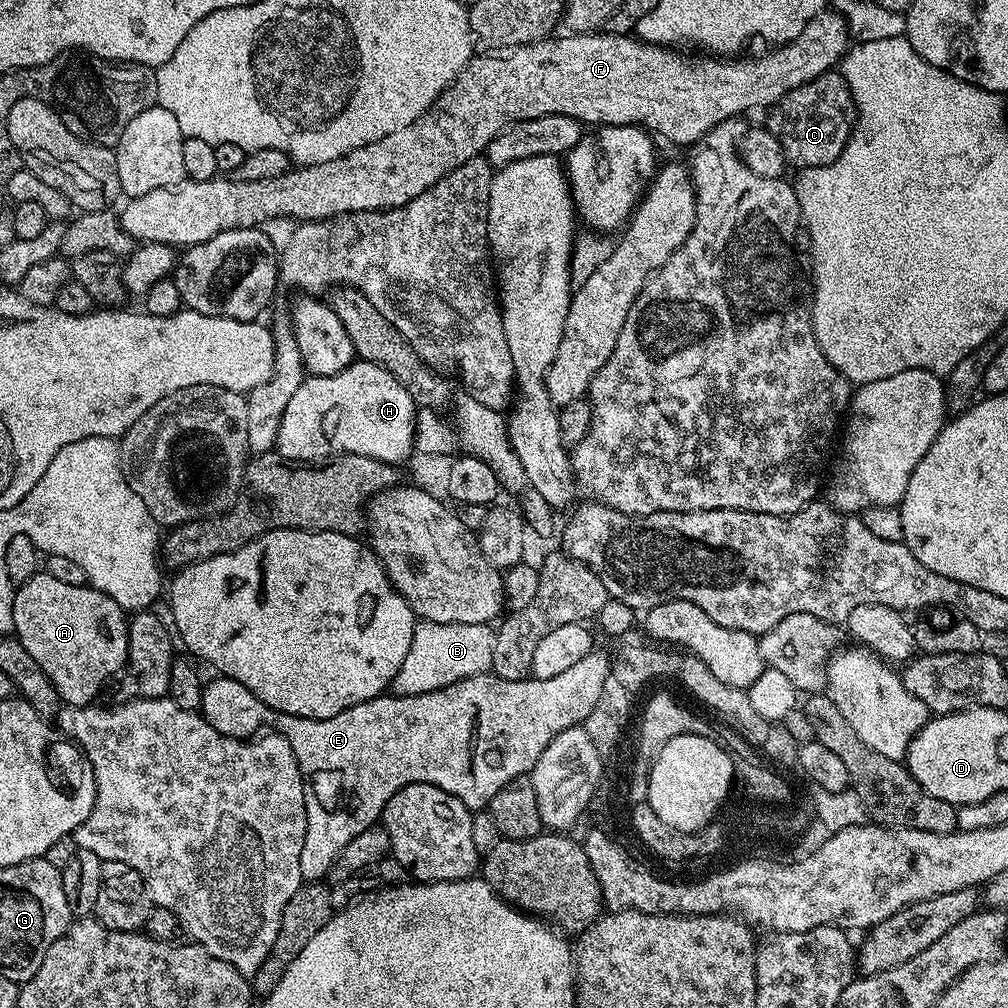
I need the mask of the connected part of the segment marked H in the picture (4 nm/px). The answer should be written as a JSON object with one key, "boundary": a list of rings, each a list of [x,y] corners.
{"boundary":[[[356,358],[338,374],[330,374],[329,377],[305,375],[298,390],[294,390],[294,398],[290,398],[286,404],[274,448],[287,460],[320,462],[345,452],[362,454],[378,462],[400,466],[413,455],[416,447],[416,412],[418,413],[416,399],[408,393],[406,386],[402,386],[402,382],[398,382],[394,374],[390,374],[390,370],[369,360]]]}

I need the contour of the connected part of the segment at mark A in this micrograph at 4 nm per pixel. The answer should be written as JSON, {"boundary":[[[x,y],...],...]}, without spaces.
{"boundary":[[[43,570],[36,571],[25,584],[19,585],[12,597],[12,632],[15,639],[20,640],[34,662],[46,670],[46,678],[54,682],[54,690],[58,690],[61,701],[73,708],[93,703],[96,695],[103,690],[104,683],[127,665],[128,621],[124,608],[118,606],[114,598],[88,584],[69,586]]]}

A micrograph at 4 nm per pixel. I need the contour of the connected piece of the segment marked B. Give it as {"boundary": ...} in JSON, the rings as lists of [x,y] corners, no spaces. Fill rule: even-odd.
{"boundary":[[[429,620],[417,623],[414,638],[410,638],[410,651],[398,674],[394,674],[391,691],[397,696],[426,694],[462,678],[485,675],[492,666],[495,637],[492,624],[435,624]]]}

